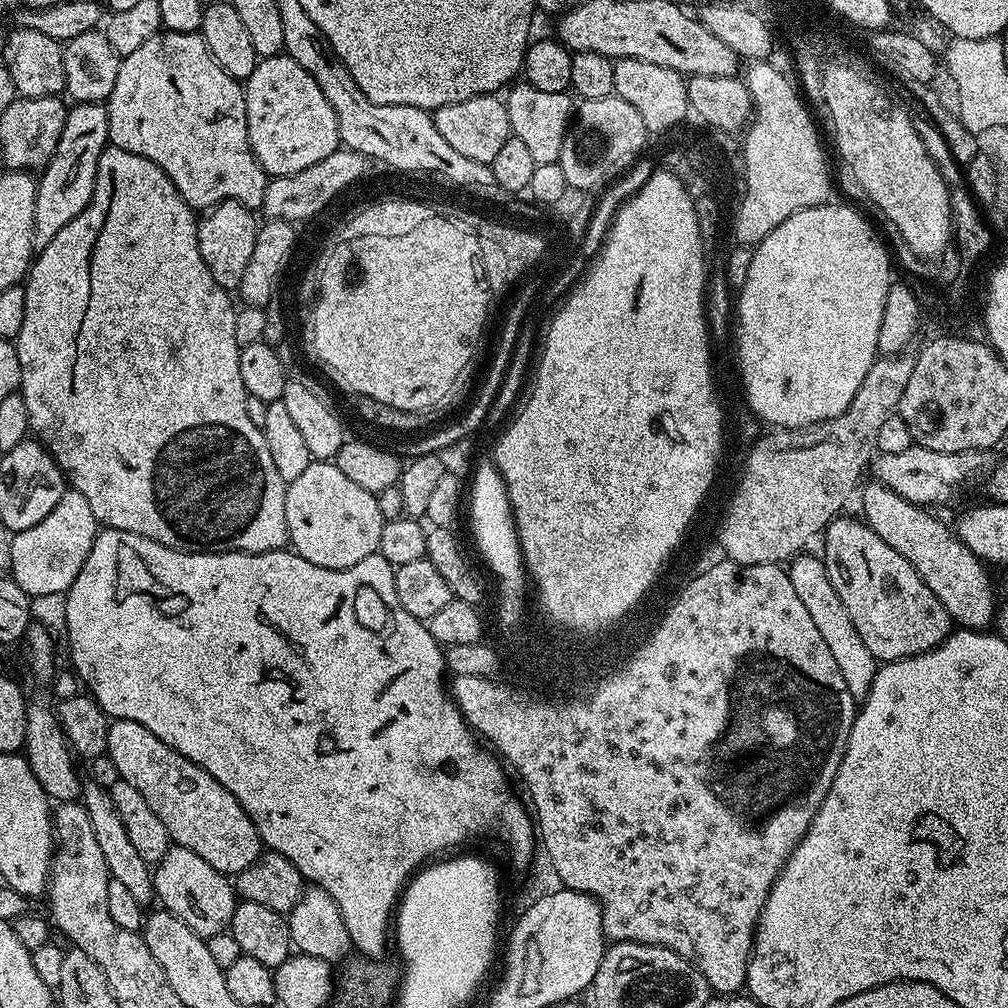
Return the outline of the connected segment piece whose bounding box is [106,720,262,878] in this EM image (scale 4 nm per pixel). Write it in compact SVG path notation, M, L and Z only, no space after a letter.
M112 720L106 738L110 762L118 768L121 780L130 782L142 798L146 798L150 810L162 818L168 839L173 845L194 850L198 858L210 862L214 870L225 876L235 877L237 872L246 870L262 851L260 835L254 822L242 810L238 798L226 790L202 766L190 762L178 754L166 742L162 742L146 726L133 720Z

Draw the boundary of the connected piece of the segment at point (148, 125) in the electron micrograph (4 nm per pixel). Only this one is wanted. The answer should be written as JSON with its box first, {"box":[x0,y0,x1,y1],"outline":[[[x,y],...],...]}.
{"box":[106,30,270,210],"outline":[[[161,30],[146,42],[142,42],[142,46],[138,46],[138,50],[134,50],[134,54],[123,57],[118,70],[118,82],[114,82],[114,90],[108,96],[106,107],[108,110],[108,139],[111,147],[130,150],[134,154],[142,154],[142,158],[150,158],[150,162],[159,166],[168,175],[170,182],[174,182],[178,194],[182,194],[182,198],[193,210],[207,210],[216,204],[221,204],[223,200],[237,200],[240,204],[244,204],[253,210],[259,209],[263,205],[266,186],[270,177],[267,172],[262,170],[262,166],[256,161],[250,150],[248,131],[246,130],[244,89],[241,81],[234,79],[230,74],[226,74],[226,70],[222,70],[222,66],[218,66],[218,62],[214,62],[206,42],[201,38],[199,32]]]}

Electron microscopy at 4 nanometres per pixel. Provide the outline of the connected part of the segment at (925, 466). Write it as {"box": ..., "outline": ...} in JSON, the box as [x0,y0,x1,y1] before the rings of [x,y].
{"box":[870,444,986,506],"outline":[[[921,444],[894,454],[880,454],[873,459],[870,472],[873,472],[875,483],[884,484],[894,494],[906,498],[911,504],[921,506],[936,506],[944,504],[956,496],[956,491],[967,482],[971,476],[980,472],[980,467],[986,458],[984,452],[962,450],[961,452],[943,452],[942,450],[926,450]]]}

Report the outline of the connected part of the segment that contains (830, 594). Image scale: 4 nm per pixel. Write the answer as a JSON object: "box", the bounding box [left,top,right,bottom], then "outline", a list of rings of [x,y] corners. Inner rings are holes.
{"box":[786,555,878,702],"outline":[[[804,555],[793,556],[787,565],[786,571],[790,583],[794,585],[794,590],[802,606],[806,606],[810,618],[814,618],[814,626],[818,626],[818,634],[822,634],[826,646],[830,646],[830,654],[834,654],[834,662],[838,662],[838,670],[842,670],[846,690],[850,690],[855,700],[863,702],[868,697],[868,691],[876,677],[878,661],[870,654],[870,650],[866,650],[866,642],[862,642],[858,630],[854,630],[854,622],[850,619],[850,613],[846,611],[846,606],[842,606],[842,598],[838,598],[838,590],[834,590],[826,574],[823,559],[819,555]]]}

